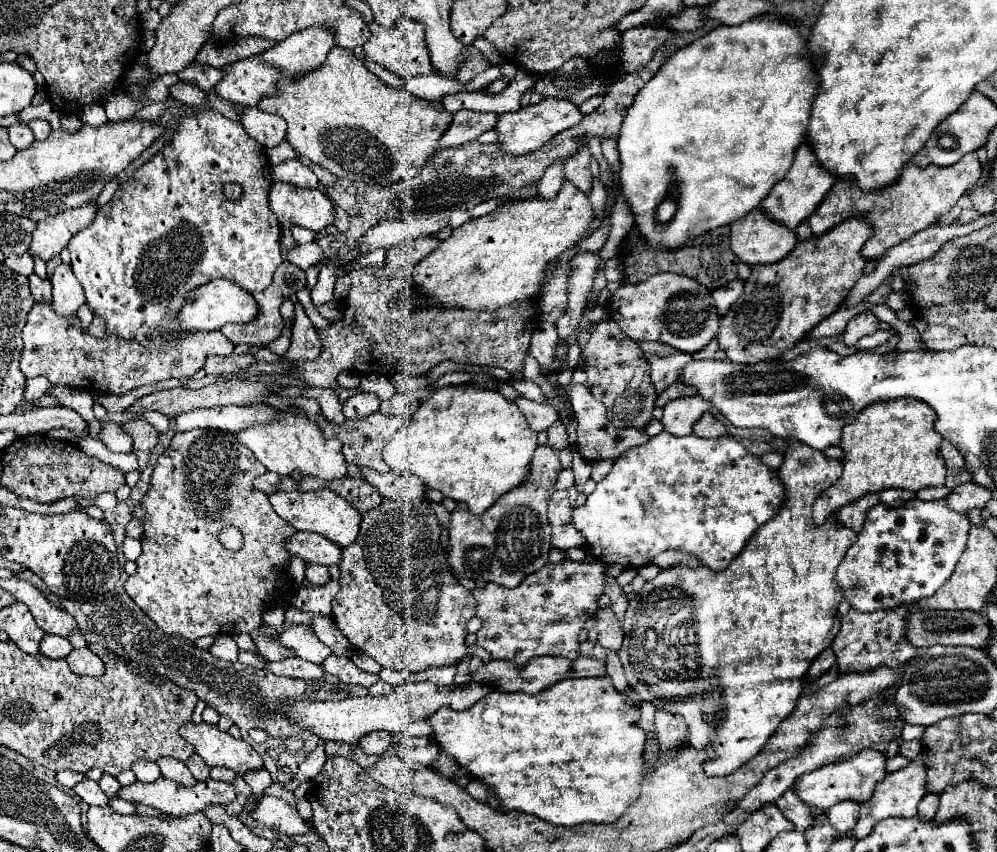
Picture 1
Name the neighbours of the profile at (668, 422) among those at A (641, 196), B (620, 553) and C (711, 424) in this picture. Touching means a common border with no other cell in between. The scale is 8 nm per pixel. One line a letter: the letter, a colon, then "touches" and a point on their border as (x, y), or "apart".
A: apart
B: touches (676, 435)
C: touches (698, 419)

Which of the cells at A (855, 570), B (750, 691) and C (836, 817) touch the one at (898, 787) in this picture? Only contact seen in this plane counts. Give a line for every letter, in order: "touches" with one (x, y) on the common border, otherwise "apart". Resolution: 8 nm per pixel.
A: apart
B: apart
C: touches (856, 821)

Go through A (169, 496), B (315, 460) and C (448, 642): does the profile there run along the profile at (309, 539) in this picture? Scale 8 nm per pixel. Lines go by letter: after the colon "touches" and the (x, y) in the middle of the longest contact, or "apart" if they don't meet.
A: touches (284, 543)
B: apart
C: touches (340, 555)

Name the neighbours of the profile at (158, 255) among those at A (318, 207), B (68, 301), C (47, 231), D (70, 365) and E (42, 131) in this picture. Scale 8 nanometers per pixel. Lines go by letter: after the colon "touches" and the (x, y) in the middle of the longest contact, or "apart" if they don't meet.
A: touches (270, 206)
B: touches (78, 282)
C: touches (82, 228)
D: touches (145, 341)
E: apart

